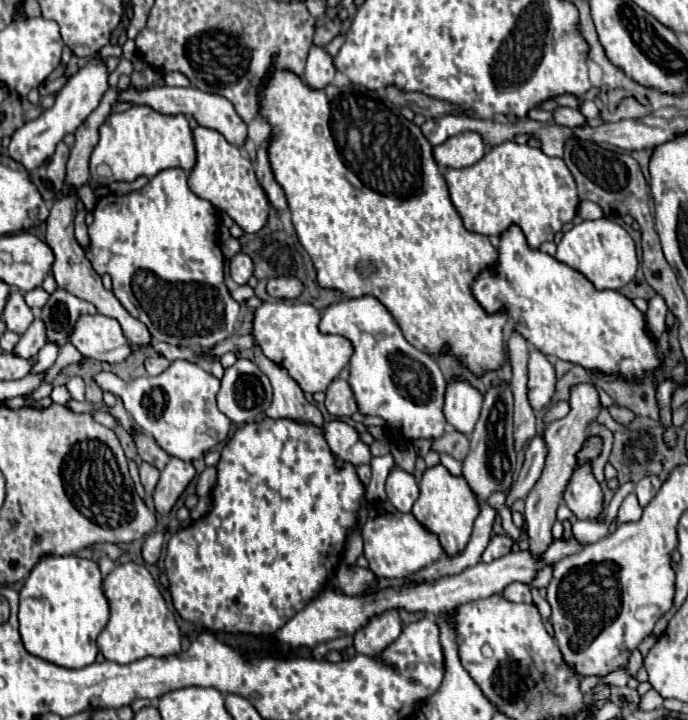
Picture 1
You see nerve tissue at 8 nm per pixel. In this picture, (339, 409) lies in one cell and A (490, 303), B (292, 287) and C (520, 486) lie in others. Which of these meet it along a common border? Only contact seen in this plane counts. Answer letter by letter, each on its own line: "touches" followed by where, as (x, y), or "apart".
A: apart
B: apart
C: apart

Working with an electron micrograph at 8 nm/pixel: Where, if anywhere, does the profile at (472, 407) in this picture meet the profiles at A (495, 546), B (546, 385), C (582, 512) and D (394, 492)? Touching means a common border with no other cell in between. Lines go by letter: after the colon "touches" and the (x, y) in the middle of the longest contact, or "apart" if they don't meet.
A: apart
B: apart
C: apart
D: apart

